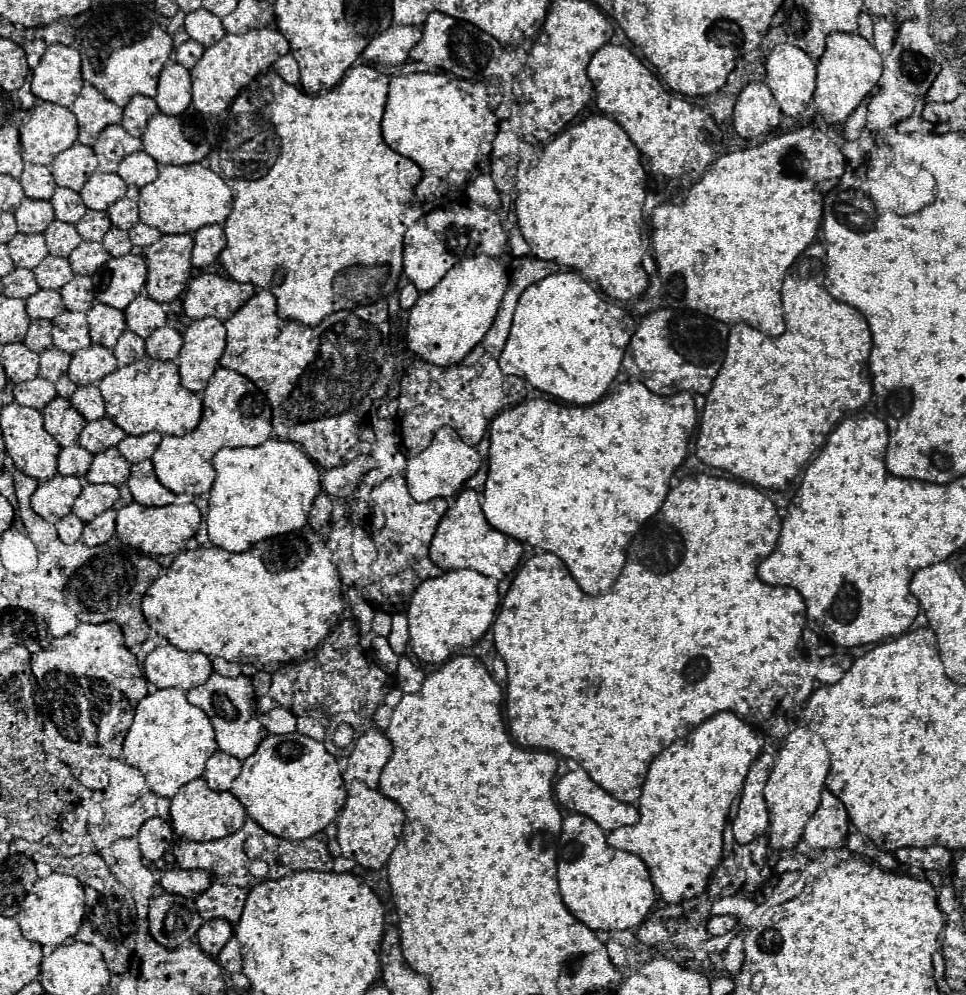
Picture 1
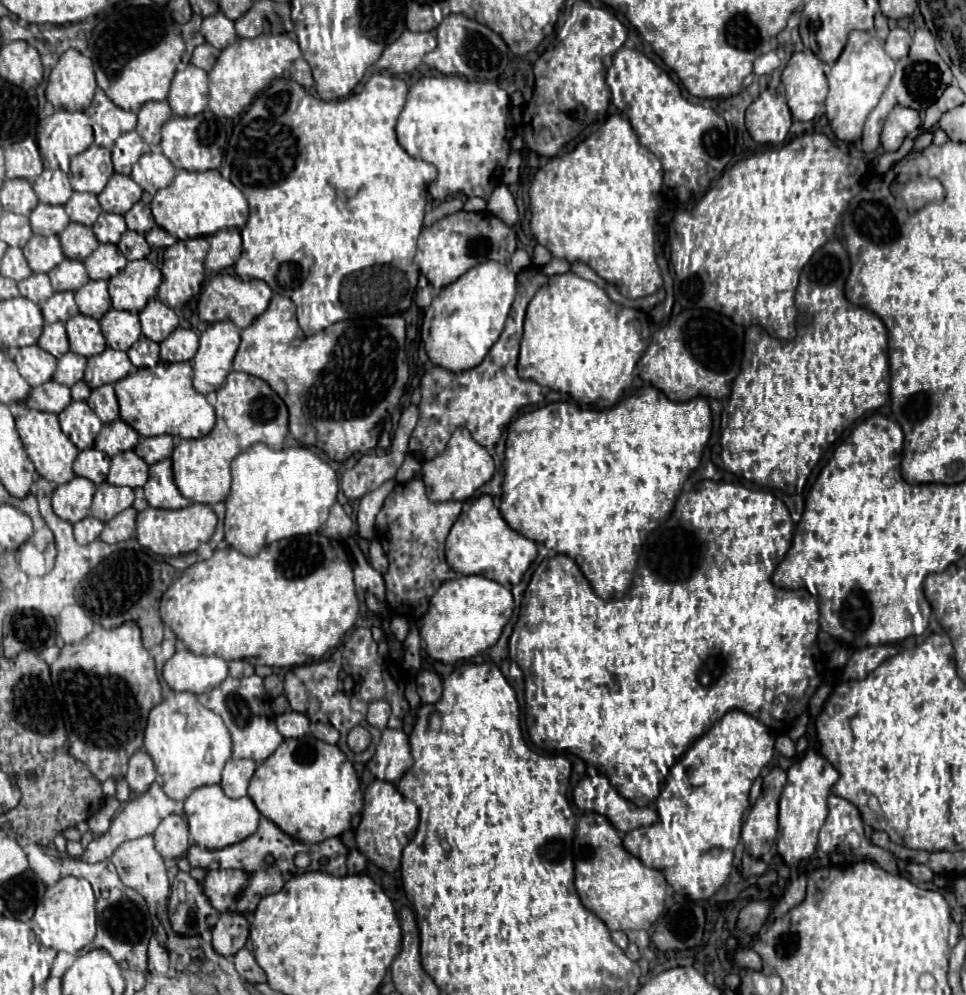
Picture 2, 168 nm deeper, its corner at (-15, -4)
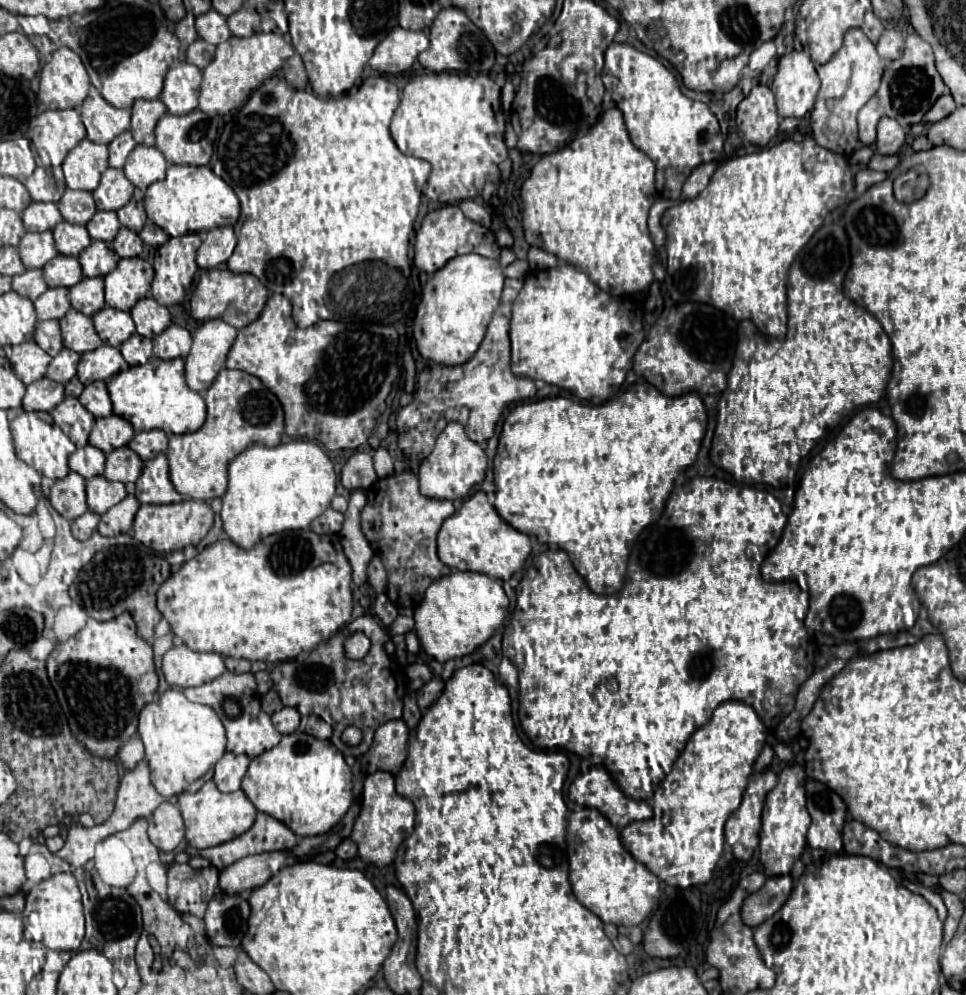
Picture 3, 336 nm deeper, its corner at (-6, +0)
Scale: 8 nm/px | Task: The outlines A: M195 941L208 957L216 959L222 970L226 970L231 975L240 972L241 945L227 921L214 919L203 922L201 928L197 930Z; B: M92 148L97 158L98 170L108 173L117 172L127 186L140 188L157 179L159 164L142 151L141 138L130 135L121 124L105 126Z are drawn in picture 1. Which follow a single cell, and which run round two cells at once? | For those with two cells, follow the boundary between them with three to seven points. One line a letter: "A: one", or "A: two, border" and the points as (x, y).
A: two, border (232, 934), (217, 953), (216, 959)
B: two, border (141, 150), (135, 150), (127, 154), (116, 166), (116, 171)

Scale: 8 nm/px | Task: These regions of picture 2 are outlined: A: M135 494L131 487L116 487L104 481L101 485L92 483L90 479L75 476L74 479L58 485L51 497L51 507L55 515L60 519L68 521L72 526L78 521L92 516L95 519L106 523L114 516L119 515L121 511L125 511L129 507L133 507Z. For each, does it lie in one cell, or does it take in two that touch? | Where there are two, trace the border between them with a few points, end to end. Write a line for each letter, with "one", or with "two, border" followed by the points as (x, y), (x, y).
A: two, border (97, 485), (91, 501), (91, 515)

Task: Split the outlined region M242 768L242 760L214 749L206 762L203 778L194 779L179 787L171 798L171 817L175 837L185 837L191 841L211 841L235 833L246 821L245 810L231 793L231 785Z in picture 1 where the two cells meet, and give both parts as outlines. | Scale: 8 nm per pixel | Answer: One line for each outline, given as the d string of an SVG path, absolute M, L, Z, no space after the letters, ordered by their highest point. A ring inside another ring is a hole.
M215 748L207 758L203 780L210 791L228 791L241 768L242 760Z
M203 778L194 779L179 787L171 798L171 817L175 837L185 837L191 841L211 841L235 833L246 821L245 810L235 799L231 790L210 791Z

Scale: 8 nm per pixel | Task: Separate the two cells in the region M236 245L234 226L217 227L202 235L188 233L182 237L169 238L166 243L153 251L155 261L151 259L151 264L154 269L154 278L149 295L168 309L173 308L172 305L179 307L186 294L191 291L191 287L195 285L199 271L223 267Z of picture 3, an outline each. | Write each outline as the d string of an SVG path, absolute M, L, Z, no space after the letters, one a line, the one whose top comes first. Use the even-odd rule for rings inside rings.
M234 226L217 227L201 236L202 243L196 253L199 271L223 267L237 245Z
M188 233L182 237L169 238L169 240L154 249L155 261L151 259L154 269L154 278L151 285L150 296L164 305L168 309L173 308L172 305L179 307L186 294L191 291L191 287L195 285L199 268L196 262L196 253L202 243L202 236L198 233Z

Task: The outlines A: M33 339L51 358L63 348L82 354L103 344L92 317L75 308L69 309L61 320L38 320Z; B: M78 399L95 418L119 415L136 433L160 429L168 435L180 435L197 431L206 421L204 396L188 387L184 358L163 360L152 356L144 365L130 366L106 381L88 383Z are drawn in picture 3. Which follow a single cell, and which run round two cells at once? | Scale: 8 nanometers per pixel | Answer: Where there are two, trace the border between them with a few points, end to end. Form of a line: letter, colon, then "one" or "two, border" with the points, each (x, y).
A: two, border (59, 320), (61, 340), (64, 347)
B: two, border (106, 381), (106, 388), (114, 413)

